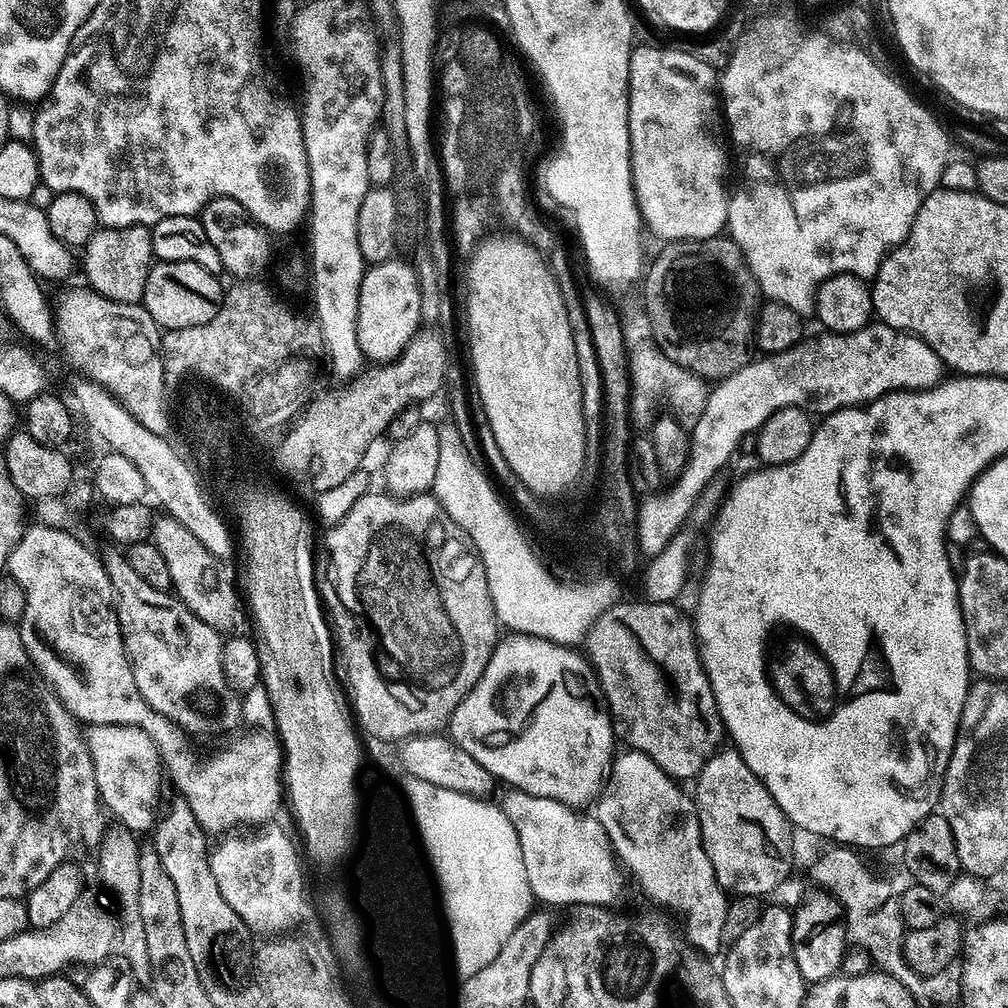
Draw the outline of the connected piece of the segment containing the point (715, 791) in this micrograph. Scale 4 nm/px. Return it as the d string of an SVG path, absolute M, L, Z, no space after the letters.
M721 747L709 756L706 766L702 766L699 776L695 777L695 784L694 803L700 823L700 837L710 858L710 866L714 866L714 878L718 878L718 886L733 897L766 897L767 892L774 891L792 872L792 821L778 806L778 802L774 802L770 790L766 790L754 770L746 766L735 747Z

